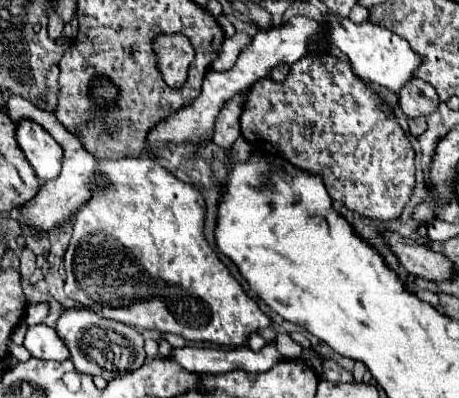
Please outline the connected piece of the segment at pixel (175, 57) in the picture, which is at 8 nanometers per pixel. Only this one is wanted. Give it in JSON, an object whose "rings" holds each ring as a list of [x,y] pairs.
{"rings":[[[180,34],[162,36],[156,40],[154,50],[158,52],[158,66],[162,70],[162,76],[166,78],[166,84],[182,86],[184,72],[188,70],[188,64],[194,58],[194,50],[192,50],[190,42]]]}

